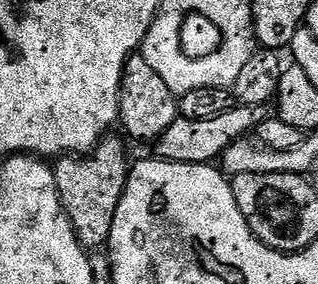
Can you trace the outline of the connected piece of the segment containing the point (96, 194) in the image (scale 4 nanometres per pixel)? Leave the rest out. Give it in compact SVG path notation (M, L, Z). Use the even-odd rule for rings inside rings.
M105 135L87 157L60 157L54 163L56 184L64 212L72 222L80 246L85 249L103 248L107 244L110 229L114 227L114 213L128 184L130 158L128 159L128 151L124 148L125 140L117 135Z

